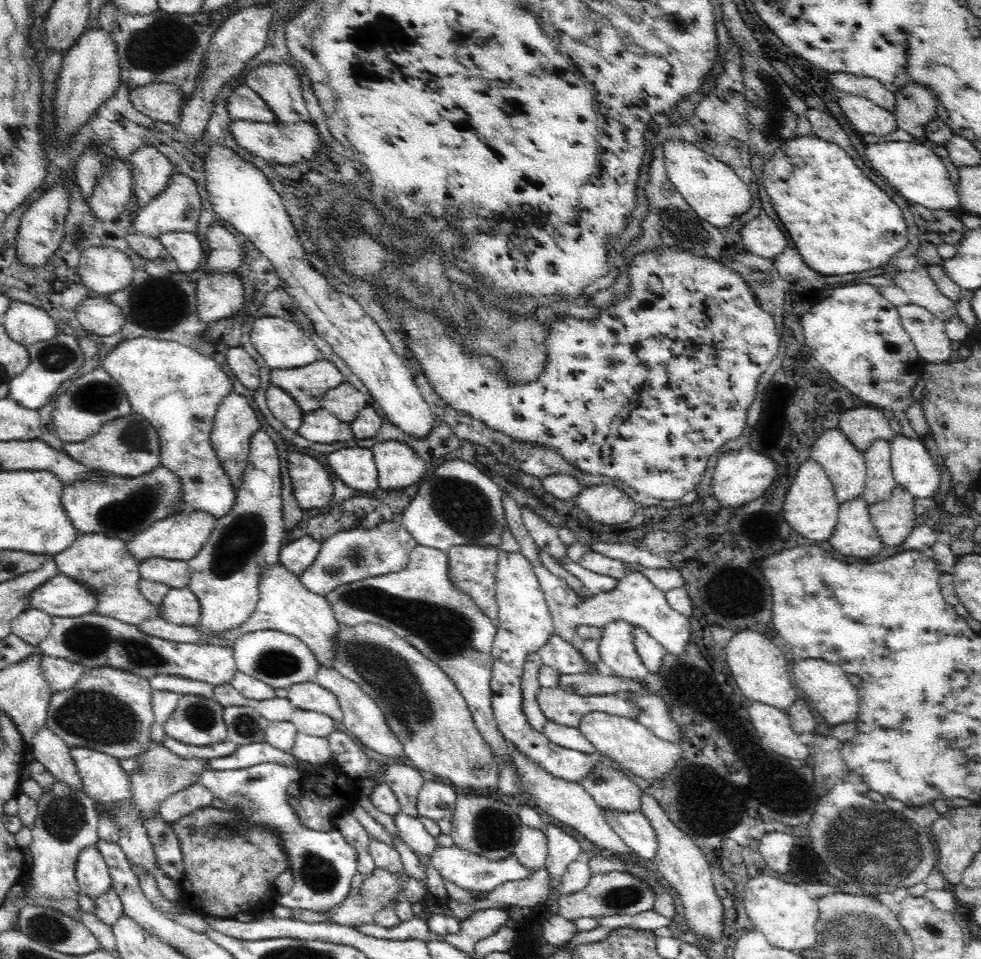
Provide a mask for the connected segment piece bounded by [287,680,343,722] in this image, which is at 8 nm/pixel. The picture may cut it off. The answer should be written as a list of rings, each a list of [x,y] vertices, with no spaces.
[[[316,680],[289,686],[287,691],[287,697],[296,709],[319,712],[332,718],[334,722],[342,722],[343,710],[337,696],[320,686]]]

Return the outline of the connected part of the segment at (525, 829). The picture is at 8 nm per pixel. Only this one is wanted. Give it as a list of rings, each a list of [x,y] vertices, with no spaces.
[[[523,825],[513,855],[530,872],[544,867],[547,859],[547,835],[536,828]]]

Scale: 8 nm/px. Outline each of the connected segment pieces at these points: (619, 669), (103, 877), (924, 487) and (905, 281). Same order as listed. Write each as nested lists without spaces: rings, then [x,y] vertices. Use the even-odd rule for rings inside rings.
[[[612,622],[603,628],[601,641],[598,643],[600,658],[616,677],[642,682],[647,677],[648,669],[632,643],[632,625],[628,622]]]
[[[94,846],[80,851],[75,871],[80,892],[92,900],[102,897],[111,888],[108,865]]]
[[[896,434],[891,440],[891,464],[897,485],[908,490],[914,498],[939,498],[941,474],[931,455],[918,439]]]
[[[920,263],[912,270],[900,270],[895,273],[894,280],[912,304],[923,306],[936,318],[944,321],[956,316],[956,301],[940,292],[934,279],[928,275],[927,266]]]

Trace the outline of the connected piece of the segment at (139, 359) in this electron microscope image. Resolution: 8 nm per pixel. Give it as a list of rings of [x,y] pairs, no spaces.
[[[138,338],[120,342],[120,346],[116,346],[116,350],[112,350],[104,358],[102,368],[124,389],[131,410],[155,426],[160,437],[162,465],[178,474],[184,491],[184,504],[192,509],[202,510],[216,520],[228,514],[235,503],[236,488],[211,445],[213,418],[220,403],[233,392],[232,382],[226,372],[213,358],[192,350],[192,347],[184,346],[175,340],[160,338]]]

